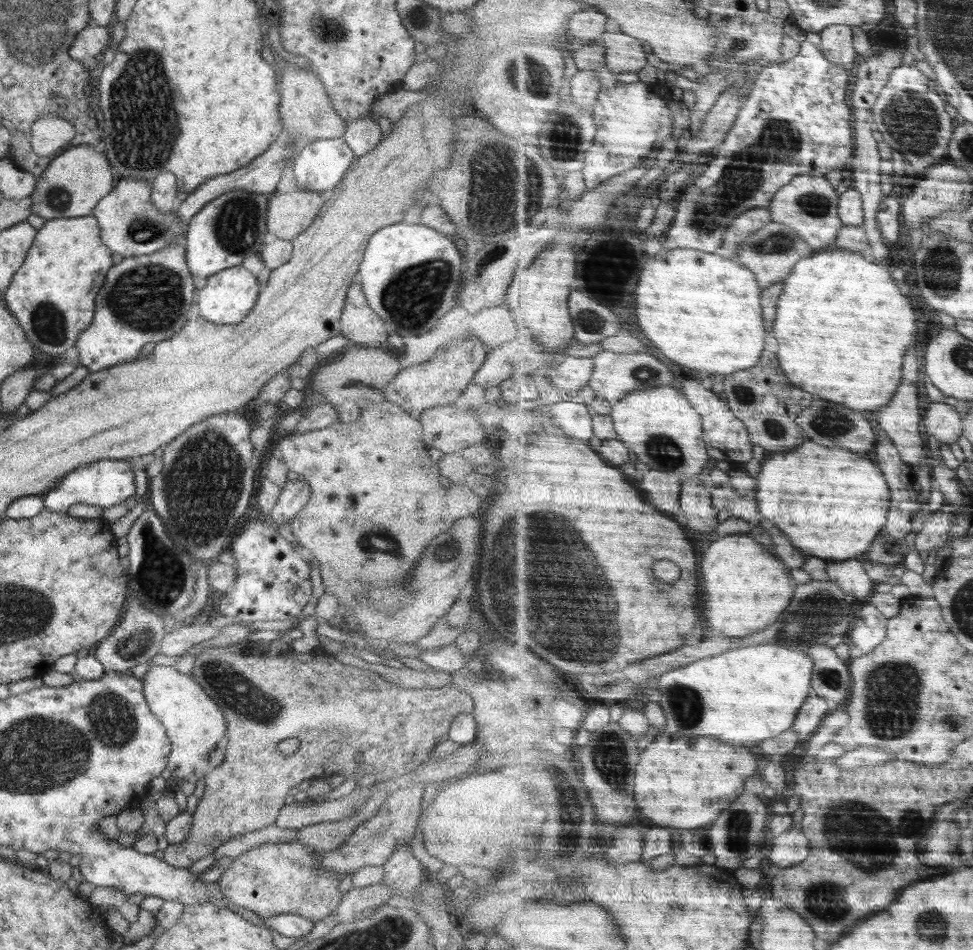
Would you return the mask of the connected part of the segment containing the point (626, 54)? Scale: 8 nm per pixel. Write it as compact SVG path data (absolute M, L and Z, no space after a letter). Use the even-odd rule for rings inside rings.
M607 32L604 45L607 48L607 66L615 73L635 72L648 66L648 53L643 41L635 36L620 32Z

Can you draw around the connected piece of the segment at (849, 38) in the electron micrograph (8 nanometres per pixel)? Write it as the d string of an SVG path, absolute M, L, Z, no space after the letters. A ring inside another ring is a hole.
M834 24L821 33L821 49L827 57L837 65L846 65L855 68L858 52L854 48L854 30L850 25ZM854 62L854 64L850 64Z

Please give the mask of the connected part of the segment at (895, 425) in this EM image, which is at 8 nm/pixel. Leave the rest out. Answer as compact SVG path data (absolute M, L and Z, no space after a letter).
M903 380L901 386L902 388L897 392L898 396L895 396L888 406L884 406L884 410L878 410L880 418L879 424L898 445L904 462L915 467L922 460L931 462L926 457L926 446L924 446L924 438L922 438L925 434L920 430L922 428L923 416L920 414L920 400L918 400L919 385L914 385L908 380Z

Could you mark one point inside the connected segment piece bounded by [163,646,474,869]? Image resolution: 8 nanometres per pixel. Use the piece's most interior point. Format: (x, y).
(336, 711)

